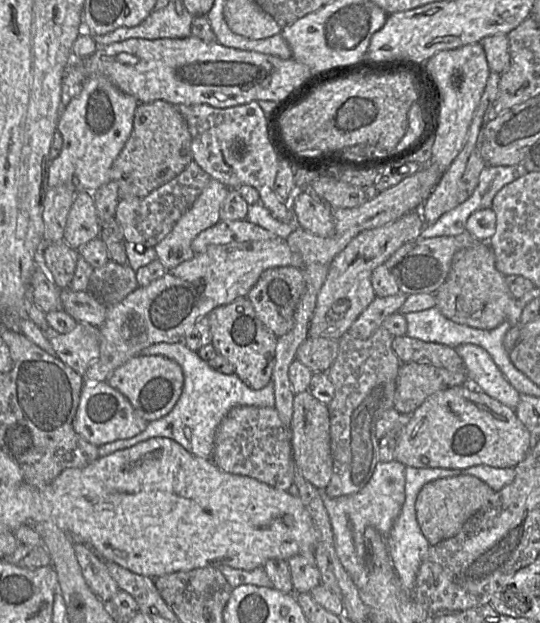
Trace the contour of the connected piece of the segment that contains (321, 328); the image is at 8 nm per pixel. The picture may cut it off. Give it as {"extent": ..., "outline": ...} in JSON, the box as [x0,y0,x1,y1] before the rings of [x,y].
{"extent":[308,210,425,340],"outline":[[[414,210],[391,223],[362,231],[355,236],[330,264],[324,284],[317,295],[308,338],[323,337],[339,340],[376,298],[371,283],[373,270],[385,264],[402,245],[418,239],[424,227],[425,221],[421,210]]]}

